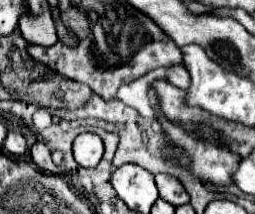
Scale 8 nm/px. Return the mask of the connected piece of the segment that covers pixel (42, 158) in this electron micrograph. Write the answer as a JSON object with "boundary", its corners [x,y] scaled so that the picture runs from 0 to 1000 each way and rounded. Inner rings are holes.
{"boundary":[[[137,664],[137,673],[129,673],[129,692],[122,692],[122,738],[129,738],[129,757],[137,757],[161,794],[176,794],[176,804],[239,813],[239,785],[216,776],[208,748],[200,748],[200,710],[192,710],[192,692],[184,692],[184,701],[161,701],[161,682],[184,692],[184,673],[169,673],[169,664]]]}

